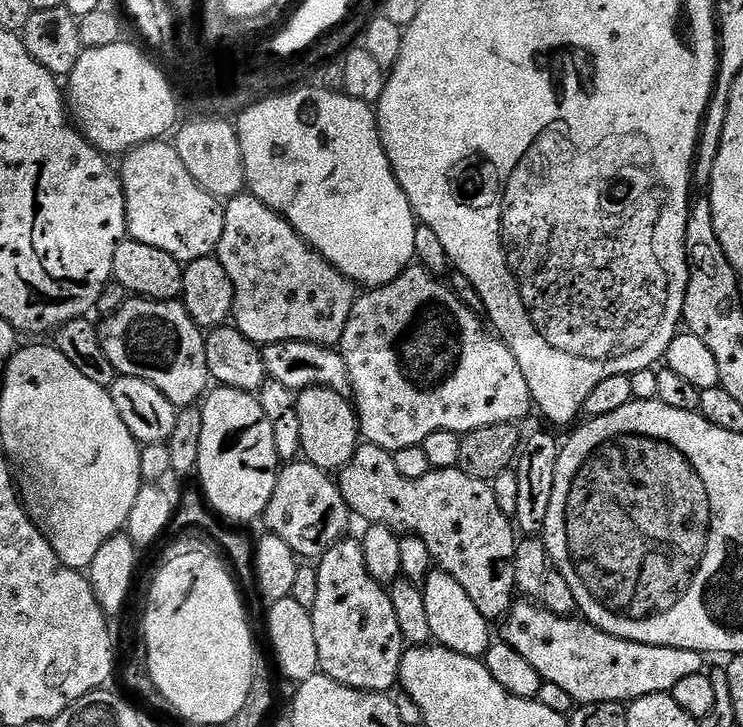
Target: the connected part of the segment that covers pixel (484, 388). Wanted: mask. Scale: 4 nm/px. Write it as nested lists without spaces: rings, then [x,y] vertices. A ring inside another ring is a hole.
[[[409,266],[401,276],[394,278],[394,282],[365,291],[357,299],[354,310],[350,314],[350,322],[346,322],[344,337],[341,338],[338,345],[340,357],[346,362],[350,396],[354,401],[356,417],[360,419],[361,437],[367,443],[393,453],[406,446],[421,445],[428,435],[435,432],[450,431],[465,434],[495,424],[515,425],[528,411],[533,411],[534,405],[530,394],[530,386],[526,386],[526,378],[522,378],[522,366],[518,366],[514,354],[504,345],[503,340],[489,331],[486,324],[486,329],[484,329],[483,323],[485,324],[485,321],[482,319],[481,313],[475,312],[470,306],[464,304],[458,294],[453,292],[443,279],[433,276],[431,272],[419,266]]]

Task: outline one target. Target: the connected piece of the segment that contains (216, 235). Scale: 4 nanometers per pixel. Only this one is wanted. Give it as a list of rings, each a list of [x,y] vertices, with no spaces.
[[[157,139],[139,145],[123,157],[124,165],[119,165],[120,181],[126,198],[128,236],[138,242],[146,242],[146,246],[166,250],[166,254],[187,266],[198,258],[215,256],[216,247],[222,242],[224,204],[206,190],[202,190],[202,186],[198,186],[194,178],[190,178],[190,170],[186,170],[186,162],[182,162],[178,150],[171,143],[164,143],[166,142],[163,139]]]

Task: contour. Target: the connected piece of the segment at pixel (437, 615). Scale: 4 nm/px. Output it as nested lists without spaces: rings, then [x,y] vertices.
[[[434,570],[422,585],[424,591],[424,620],[432,631],[437,645],[449,648],[463,656],[483,658],[488,653],[489,646],[494,642],[490,629],[490,621],[478,614],[478,606],[470,602],[470,594],[462,590],[462,585],[450,574]]]

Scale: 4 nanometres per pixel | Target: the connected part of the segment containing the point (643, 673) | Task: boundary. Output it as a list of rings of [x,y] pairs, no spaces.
[[[536,602],[522,603],[524,604],[513,603],[508,615],[502,621],[503,643],[518,650],[518,654],[522,654],[522,658],[526,658],[526,662],[530,662],[530,666],[534,666],[534,670],[538,670],[544,683],[553,684],[566,690],[566,694],[570,694],[570,698],[577,705],[597,704],[598,702],[631,702],[659,692],[668,694],[671,693],[674,686],[678,686],[678,682],[682,682],[682,678],[705,671],[705,657],[694,650],[630,642],[606,634],[583,618],[559,616],[549,612],[547,608]]]

